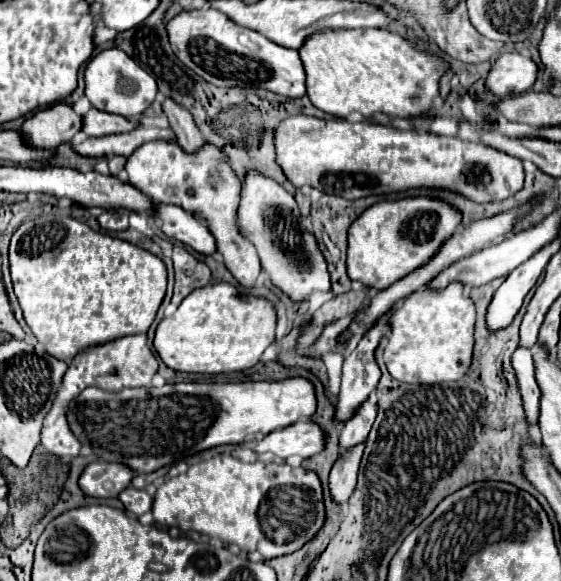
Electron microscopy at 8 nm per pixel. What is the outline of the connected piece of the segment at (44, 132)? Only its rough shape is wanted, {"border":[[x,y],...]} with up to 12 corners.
{"border":[[66,103],[36,111],[22,123],[34,149],[56,149],[82,129]]}

